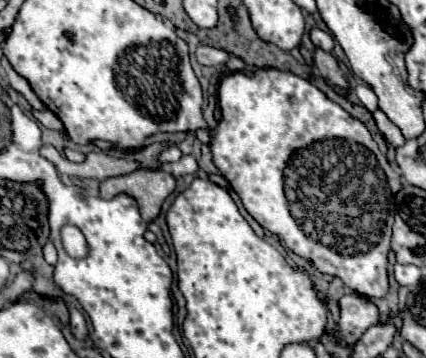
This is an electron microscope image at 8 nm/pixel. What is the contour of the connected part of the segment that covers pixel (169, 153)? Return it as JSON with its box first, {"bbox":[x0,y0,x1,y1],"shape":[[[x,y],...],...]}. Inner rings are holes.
{"bbox":[159,145,183,167],"shape":[[[169,145],[169,147],[165,147],[165,149],[159,153],[159,163],[161,163],[161,167],[167,165],[167,163],[175,163],[175,161],[181,159],[181,155],[183,155],[183,153],[179,151],[177,145]]]}

